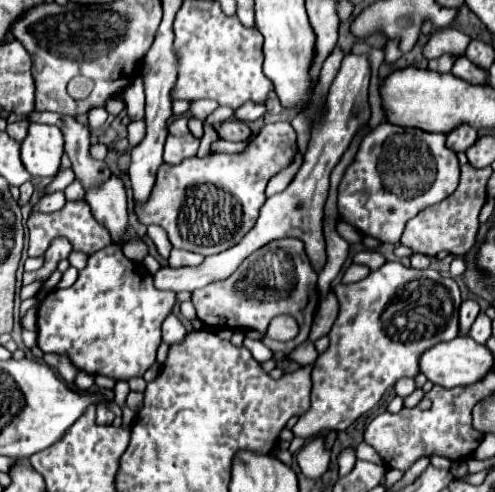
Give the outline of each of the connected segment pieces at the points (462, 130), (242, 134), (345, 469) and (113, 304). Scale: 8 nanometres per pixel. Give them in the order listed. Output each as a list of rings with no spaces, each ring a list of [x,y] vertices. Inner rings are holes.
[[[460,124],[456,126],[450,134],[448,134],[448,146],[450,150],[456,150],[456,152],[464,152],[468,150],[478,138],[478,130],[474,126],[468,126],[468,124]]]
[[[226,120],[218,126],[218,134],[220,134],[220,138],[230,140],[230,142],[244,142],[252,136],[252,130],[242,120]]]
[[[346,448],[342,450],[342,454],[338,456],[338,466],[340,466],[340,476],[346,476],[356,464],[356,456],[354,456],[354,450]]]
[[[116,244],[106,246],[90,254],[88,266],[80,270],[78,280],[70,288],[54,288],[50,290],[42,304],[38,306],[38,348],[46,354],[64,354],[70,362],[92,376],[102,374],[114,380],[130,380],[134,376],[144,376],[144,372],[156,362],[156,350],[162,342],[160,326],[176,304],[174,292],[164,292],[154,288],[152,274],[144,264],[132,262],[124,256],[122,248]]]

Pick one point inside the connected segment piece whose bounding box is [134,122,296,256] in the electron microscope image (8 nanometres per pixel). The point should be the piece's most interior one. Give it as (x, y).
(206, 204)

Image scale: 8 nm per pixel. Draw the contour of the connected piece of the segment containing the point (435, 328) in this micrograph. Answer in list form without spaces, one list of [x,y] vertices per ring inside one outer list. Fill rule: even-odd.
[[[386,262],[378,270],[370,272],[368,278],[356,284],[334,286],[340,310],[338,318],[330,330],[330,346],[318,356],[312,370],[312,404],[306,414],[298,418],[292,432],[300,438],[312,438],[322,430],[346,430],[364,412],[374,408],[382,394],[392,388],[398,378],[414,378],[418,374],[418,358],[428,346],[436,342],[446,342],[458,336],[458,308],[460,308],[460,288],[454,280],[444,278],[440,272],[426,268],[414,270],[404,268],[400,262]]]

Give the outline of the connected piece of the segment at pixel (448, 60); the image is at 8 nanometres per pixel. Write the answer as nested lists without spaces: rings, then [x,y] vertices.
[[[444,54],[442,58],[430,60],[428,62],[428,68],[430,70],[436,70],[436,72],[450,72],[450,68],[452,68],[454,62],[456,62],[456,56],[454,54]]]

